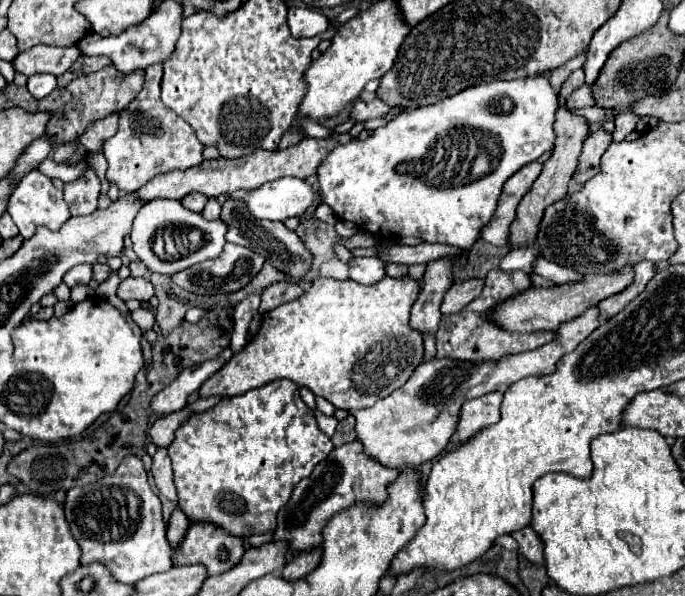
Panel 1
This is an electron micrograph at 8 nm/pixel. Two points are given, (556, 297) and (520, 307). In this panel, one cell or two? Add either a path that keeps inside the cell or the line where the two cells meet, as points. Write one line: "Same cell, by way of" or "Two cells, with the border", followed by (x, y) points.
Same cell, by way of (538, 305)

